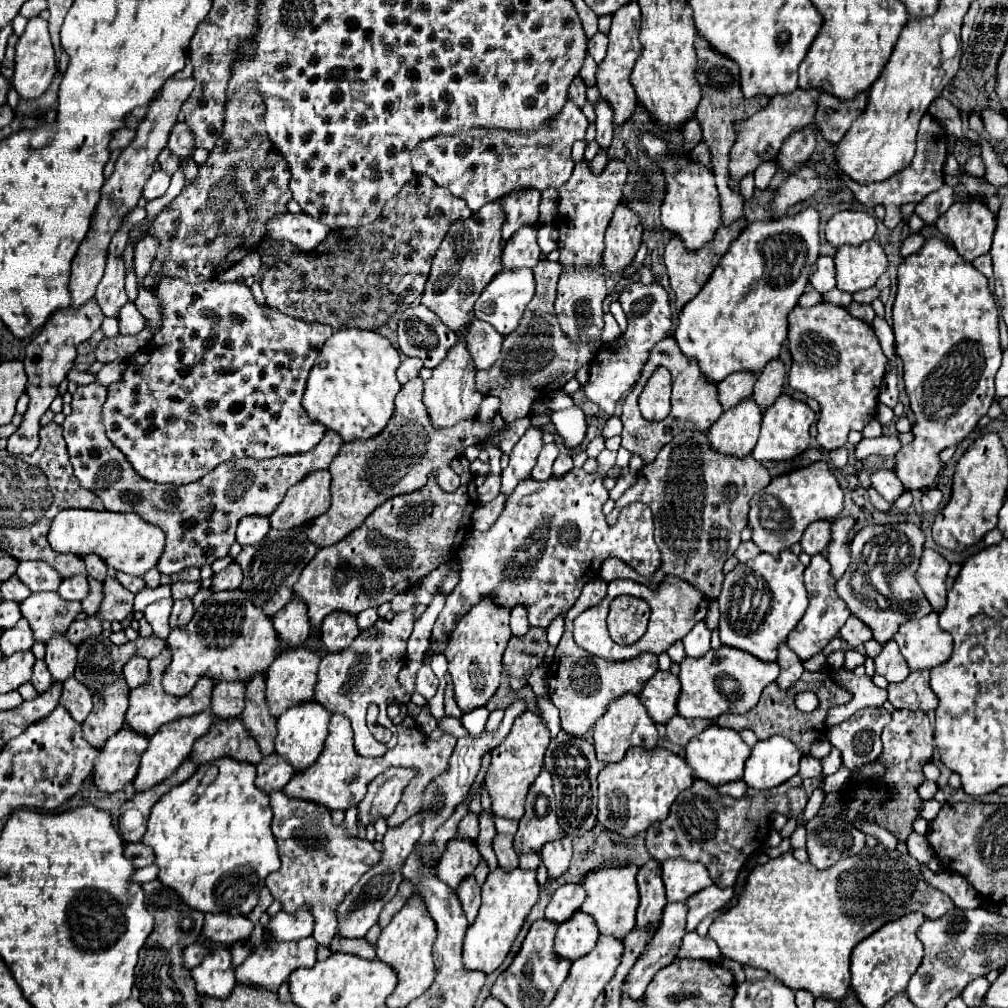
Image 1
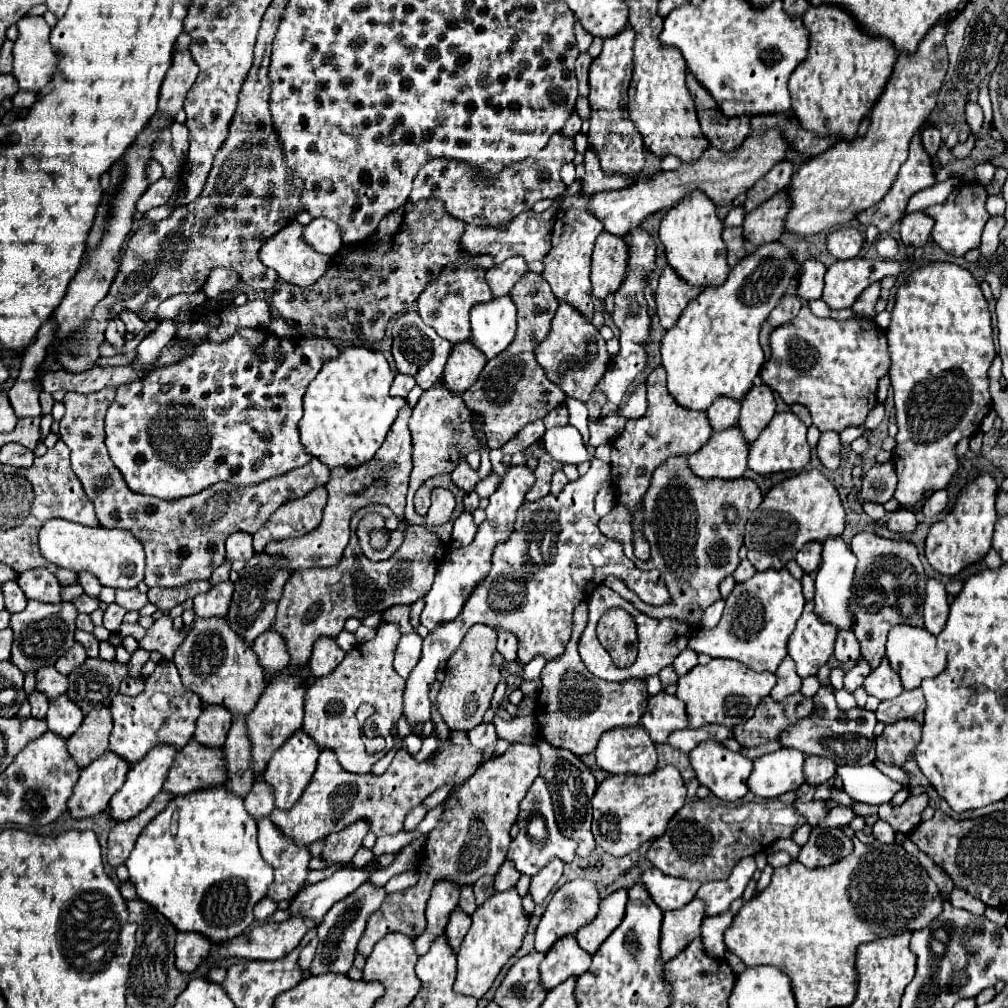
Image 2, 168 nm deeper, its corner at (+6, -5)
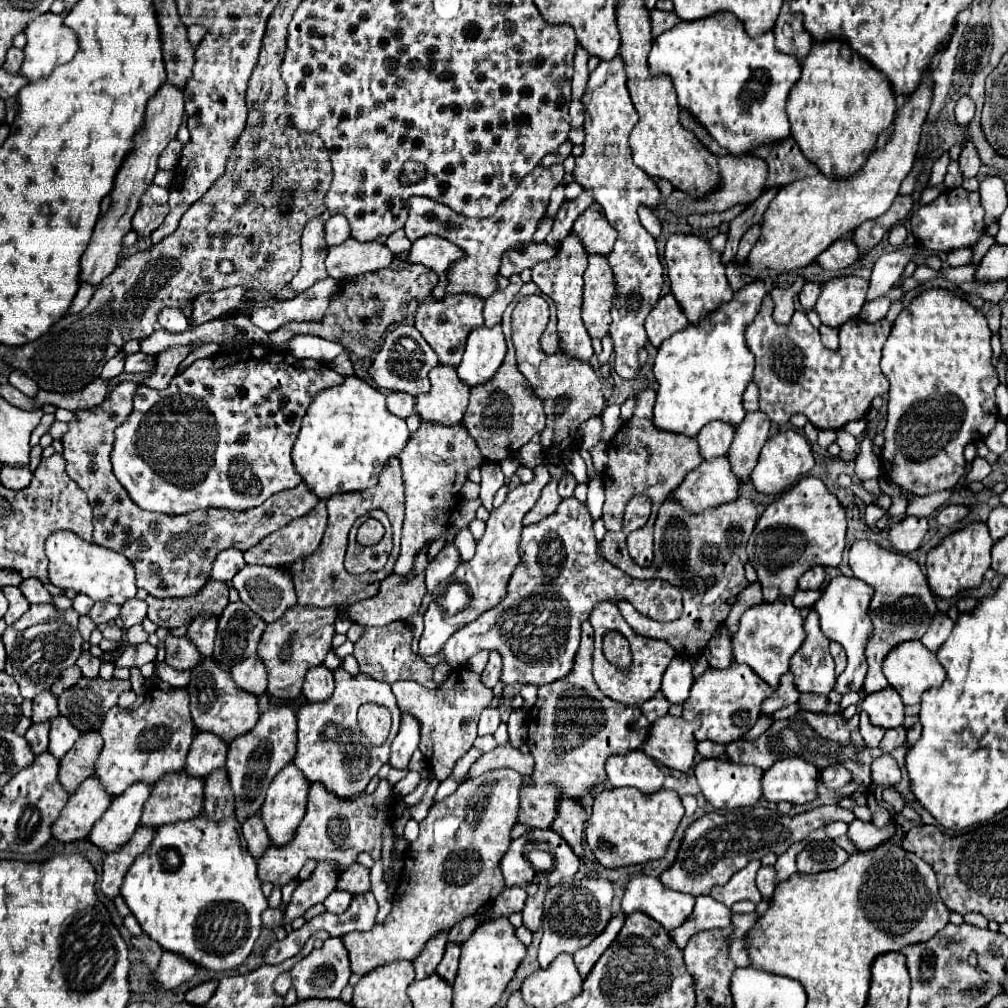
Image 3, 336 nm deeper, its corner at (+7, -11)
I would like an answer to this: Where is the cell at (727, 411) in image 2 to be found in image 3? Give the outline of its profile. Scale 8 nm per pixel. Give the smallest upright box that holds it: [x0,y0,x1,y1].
[697,423,735,459]

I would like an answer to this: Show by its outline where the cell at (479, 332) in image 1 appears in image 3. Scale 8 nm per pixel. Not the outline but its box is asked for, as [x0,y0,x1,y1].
[415,365,469,425]

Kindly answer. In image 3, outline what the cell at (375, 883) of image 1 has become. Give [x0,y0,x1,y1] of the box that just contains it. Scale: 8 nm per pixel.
[293,937,351,999]

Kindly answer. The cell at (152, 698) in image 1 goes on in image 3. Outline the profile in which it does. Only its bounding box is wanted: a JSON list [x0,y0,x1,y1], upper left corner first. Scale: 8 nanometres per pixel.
[95,687,195,795]

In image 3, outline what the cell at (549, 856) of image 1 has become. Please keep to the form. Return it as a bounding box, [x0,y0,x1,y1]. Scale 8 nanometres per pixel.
[523,883,549,931]

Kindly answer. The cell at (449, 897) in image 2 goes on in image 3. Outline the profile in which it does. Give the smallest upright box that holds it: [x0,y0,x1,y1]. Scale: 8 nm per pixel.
[413,931,449,979]

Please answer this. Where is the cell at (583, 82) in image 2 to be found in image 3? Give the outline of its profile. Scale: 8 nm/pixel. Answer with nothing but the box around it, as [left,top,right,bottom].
[569,99,585,127]

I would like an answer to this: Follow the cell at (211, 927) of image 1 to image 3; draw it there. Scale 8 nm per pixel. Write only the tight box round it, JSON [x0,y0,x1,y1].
[151,951,195,989]

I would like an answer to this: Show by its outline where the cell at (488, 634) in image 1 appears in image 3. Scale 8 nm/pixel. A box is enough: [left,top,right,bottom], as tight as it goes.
[393,667,493,779]

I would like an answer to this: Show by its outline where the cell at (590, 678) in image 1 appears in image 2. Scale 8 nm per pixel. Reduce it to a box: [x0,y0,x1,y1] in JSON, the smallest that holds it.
[536,601,648,757]

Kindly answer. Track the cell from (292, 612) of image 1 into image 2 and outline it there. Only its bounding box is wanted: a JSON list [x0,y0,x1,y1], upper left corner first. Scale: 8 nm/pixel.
[252,633,288,673]

